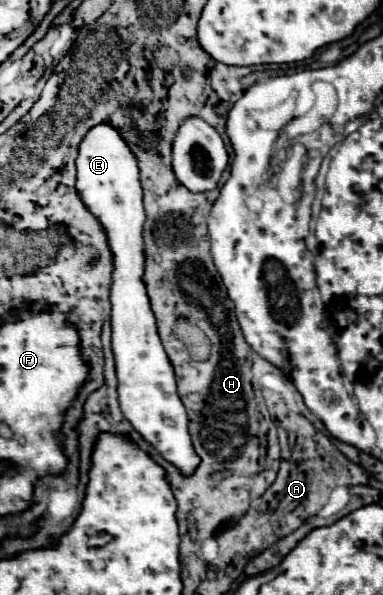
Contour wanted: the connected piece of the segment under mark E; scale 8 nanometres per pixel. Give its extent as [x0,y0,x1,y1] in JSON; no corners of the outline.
[78,124,196,474]

